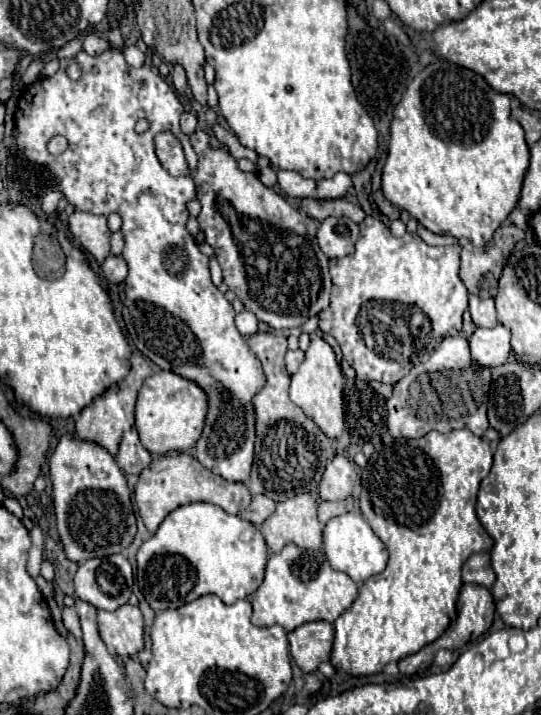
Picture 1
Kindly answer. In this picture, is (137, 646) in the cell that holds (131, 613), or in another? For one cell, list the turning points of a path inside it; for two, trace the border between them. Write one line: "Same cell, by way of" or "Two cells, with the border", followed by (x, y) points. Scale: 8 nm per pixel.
Same cell, by way of (135, 627)

